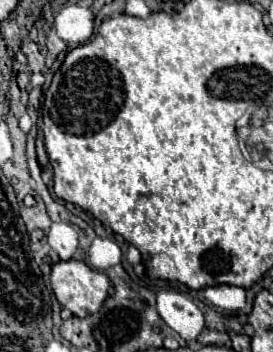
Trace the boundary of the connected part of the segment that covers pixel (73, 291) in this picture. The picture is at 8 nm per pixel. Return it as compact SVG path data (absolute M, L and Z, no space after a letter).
M67 260L51 268L51 288L59 304L83 318L95 314L109 296L109 278L105 272L91 270L85 262Z

